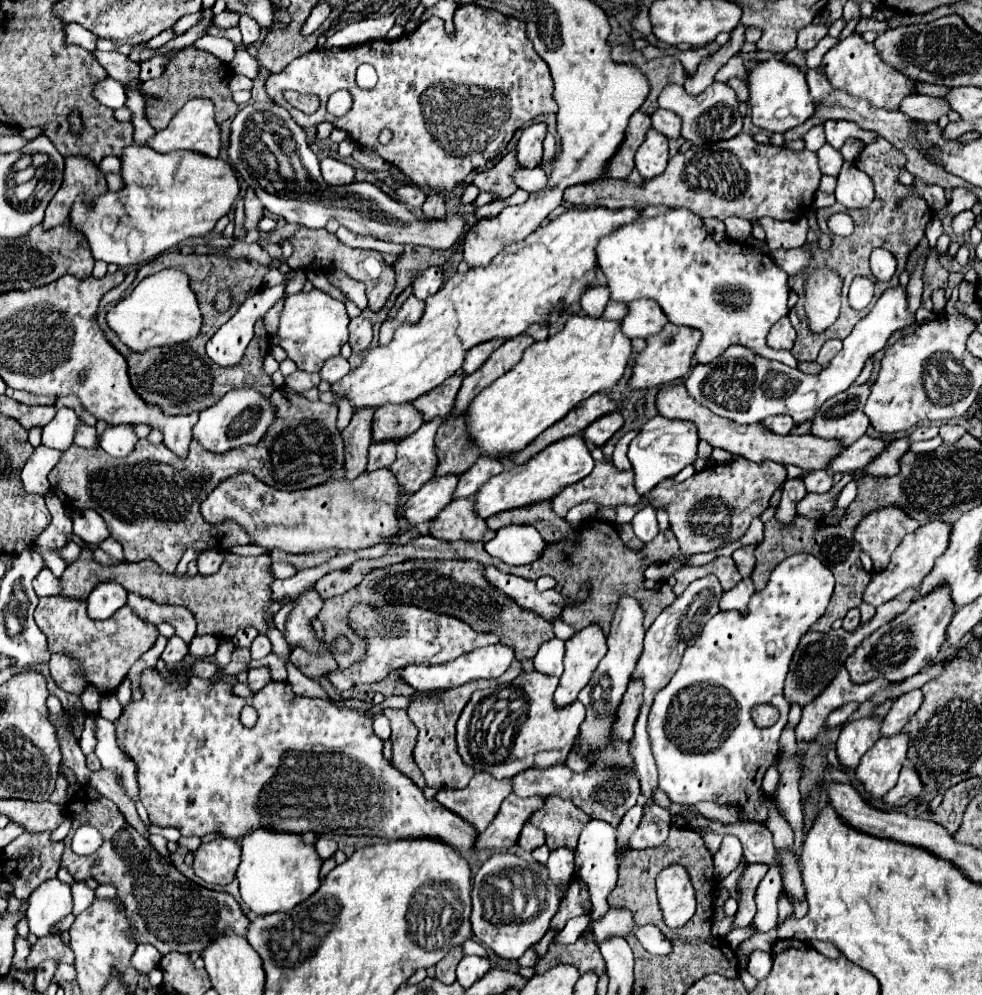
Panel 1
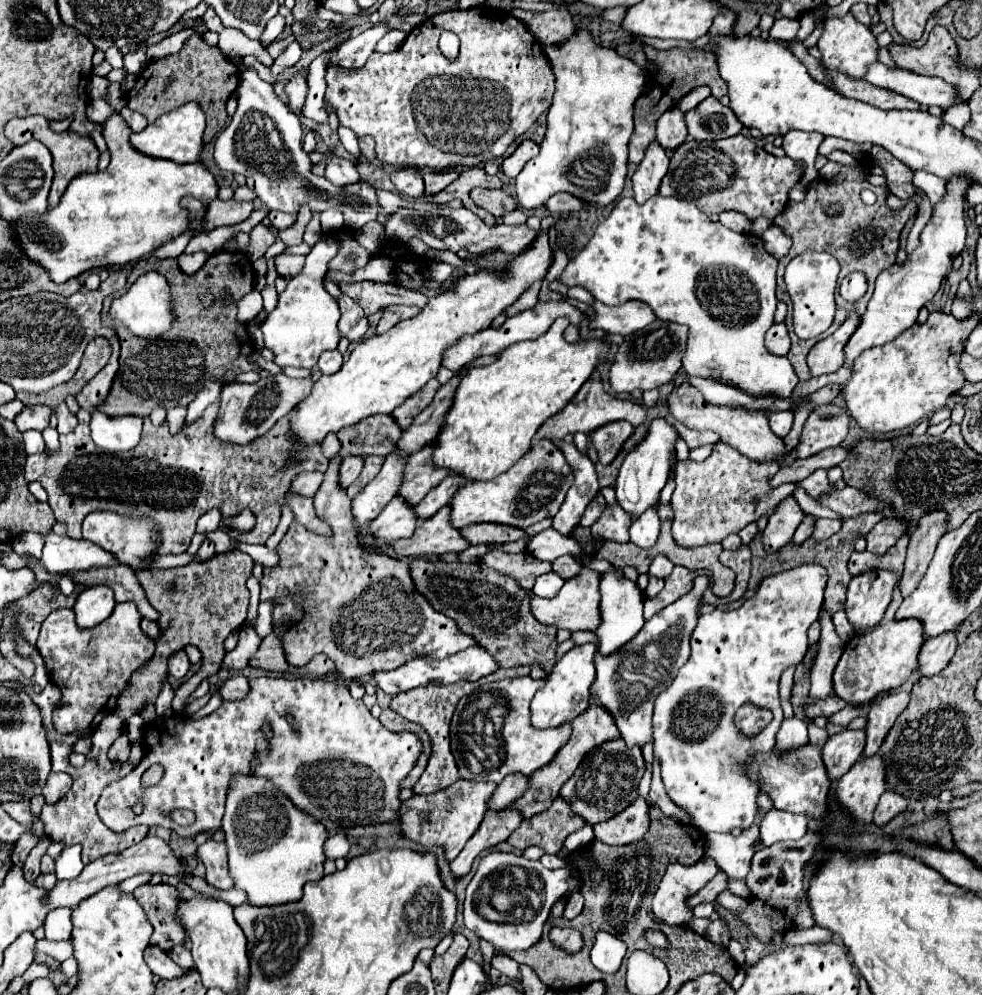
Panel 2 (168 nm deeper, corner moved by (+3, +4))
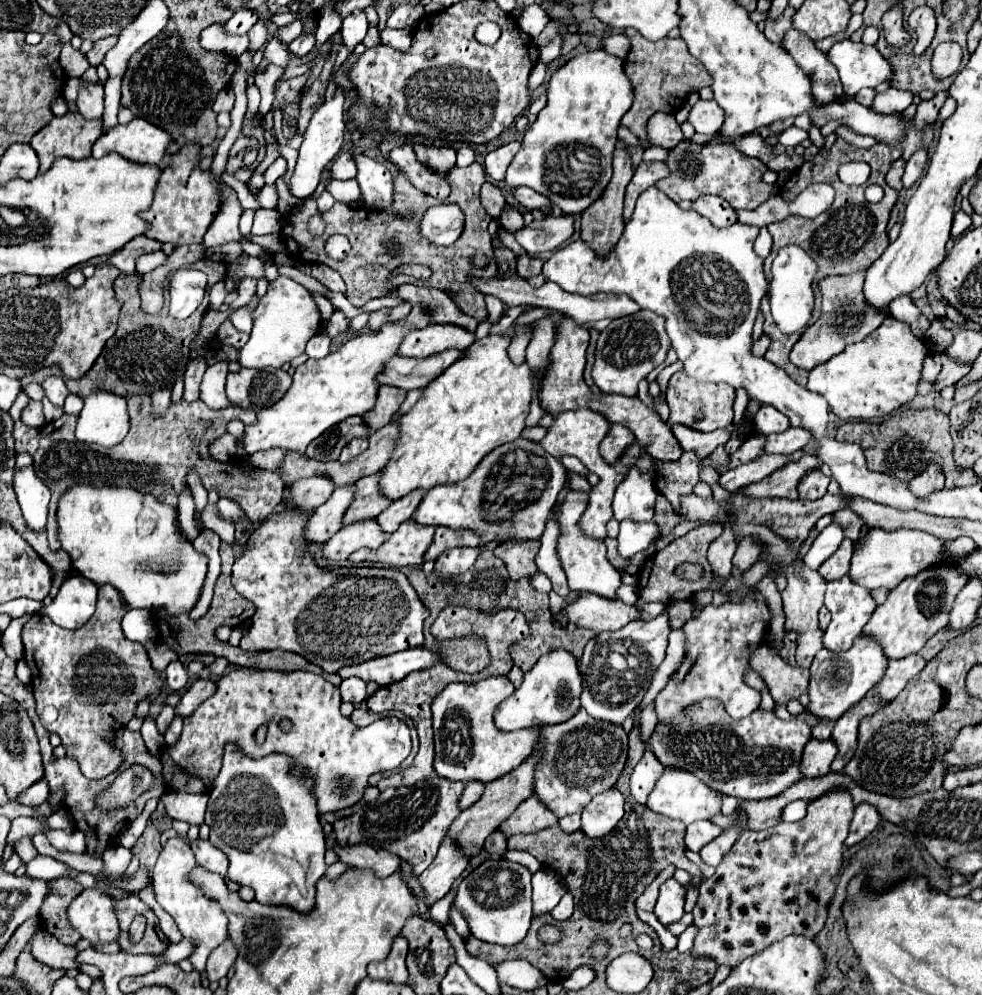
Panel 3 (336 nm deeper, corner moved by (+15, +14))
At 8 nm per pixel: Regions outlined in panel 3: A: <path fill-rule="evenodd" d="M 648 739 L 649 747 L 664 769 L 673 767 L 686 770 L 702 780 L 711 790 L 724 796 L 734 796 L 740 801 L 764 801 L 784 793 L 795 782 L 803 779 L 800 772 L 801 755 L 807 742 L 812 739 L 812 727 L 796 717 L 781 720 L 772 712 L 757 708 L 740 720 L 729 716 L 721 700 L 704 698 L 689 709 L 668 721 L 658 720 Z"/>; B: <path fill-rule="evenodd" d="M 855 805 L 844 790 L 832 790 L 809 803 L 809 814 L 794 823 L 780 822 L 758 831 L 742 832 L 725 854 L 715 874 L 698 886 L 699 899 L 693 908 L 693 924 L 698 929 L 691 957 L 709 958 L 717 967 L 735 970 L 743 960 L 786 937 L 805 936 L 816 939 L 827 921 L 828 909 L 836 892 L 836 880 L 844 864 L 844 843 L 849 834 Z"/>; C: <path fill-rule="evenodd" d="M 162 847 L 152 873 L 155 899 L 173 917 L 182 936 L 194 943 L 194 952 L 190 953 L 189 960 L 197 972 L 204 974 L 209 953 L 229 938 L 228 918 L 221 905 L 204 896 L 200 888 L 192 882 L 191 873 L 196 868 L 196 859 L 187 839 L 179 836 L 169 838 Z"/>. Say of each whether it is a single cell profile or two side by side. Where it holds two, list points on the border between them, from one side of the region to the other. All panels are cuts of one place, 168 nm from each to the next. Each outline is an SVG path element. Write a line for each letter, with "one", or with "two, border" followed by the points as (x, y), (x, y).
A: one
B: one
C: one

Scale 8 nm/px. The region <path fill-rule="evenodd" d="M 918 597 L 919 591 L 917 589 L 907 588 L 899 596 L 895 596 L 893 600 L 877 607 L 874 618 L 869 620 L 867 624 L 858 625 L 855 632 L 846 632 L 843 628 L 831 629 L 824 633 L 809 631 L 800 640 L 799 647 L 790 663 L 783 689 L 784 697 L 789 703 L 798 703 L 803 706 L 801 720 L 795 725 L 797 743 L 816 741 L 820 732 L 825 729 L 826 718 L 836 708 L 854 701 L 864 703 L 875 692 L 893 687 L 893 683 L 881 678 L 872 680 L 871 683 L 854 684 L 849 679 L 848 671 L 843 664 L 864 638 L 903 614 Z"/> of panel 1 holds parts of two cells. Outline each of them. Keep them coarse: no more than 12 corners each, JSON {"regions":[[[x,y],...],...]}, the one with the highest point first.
{"regions":[[[907,588],[877,607],[855,632],[807,632],[783,692],[812,702],[864,638],[903,614],[918,597]],[[845,666],[795,725],[797,743],[816,741],[836,708],[864,703],[885,679],[854,684]]]}

